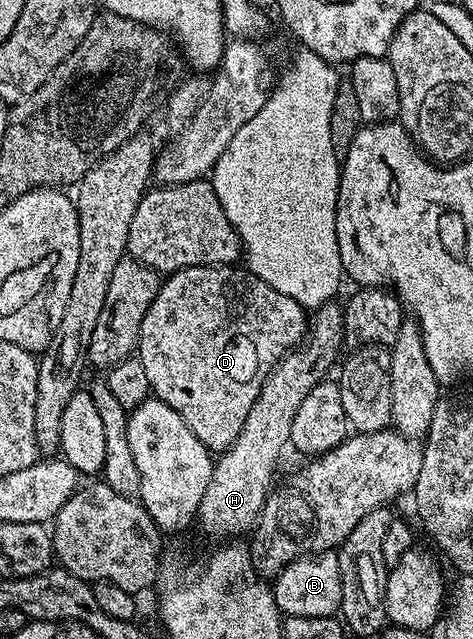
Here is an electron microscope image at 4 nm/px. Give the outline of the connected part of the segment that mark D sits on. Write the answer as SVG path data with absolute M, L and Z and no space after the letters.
M205 266L202 268L181 268L179 272L173 272L161 283L154 302L146 310L140 327L140 343L138 345L138 359L146 370L146 378L152 387L151 395L161 400L166 406L170 406L190 426L195 436L208 447L213 454L223 453L238 438L242 426L246 422L246 414L250 414L250 406L258 398L260 388L264 385L264 379L269 372L276 367L276 362L287 356L289 351L304 339L310 323L309 313L294 298L286 298L286 294L278 294L262 278L258 278L253 272L249 272L244 266Z

